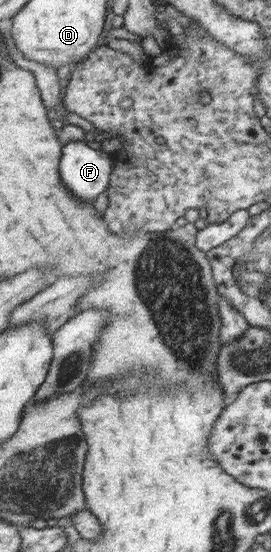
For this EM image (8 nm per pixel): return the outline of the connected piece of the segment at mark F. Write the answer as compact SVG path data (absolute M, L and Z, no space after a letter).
M71 140L62 147L62 181L78 198L92 203L113 180L114 162L114 153Z

